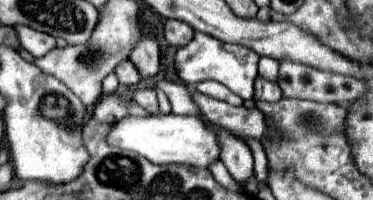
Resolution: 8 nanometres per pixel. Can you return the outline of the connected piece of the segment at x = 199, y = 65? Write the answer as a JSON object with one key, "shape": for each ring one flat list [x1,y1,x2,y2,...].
{"shape":[[195,33,193,41,185,47,181,47,175,55,177,73,187,85,195,85,207,81,207,79,213,79,217,83,223,83,227,89,231,89,241,99,253,99,257,61,259,61,259,55,253,49,247,49,243,45,223,43,223,41,219,41,211,35,205,35,205,33]]}

